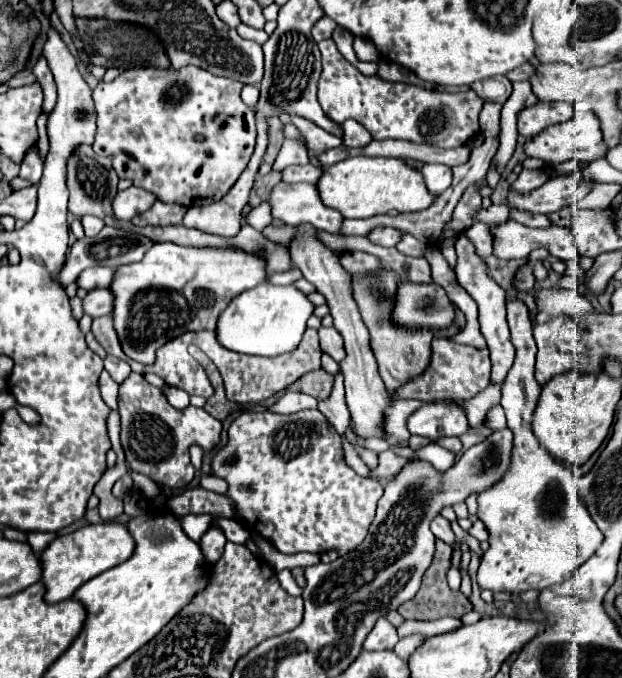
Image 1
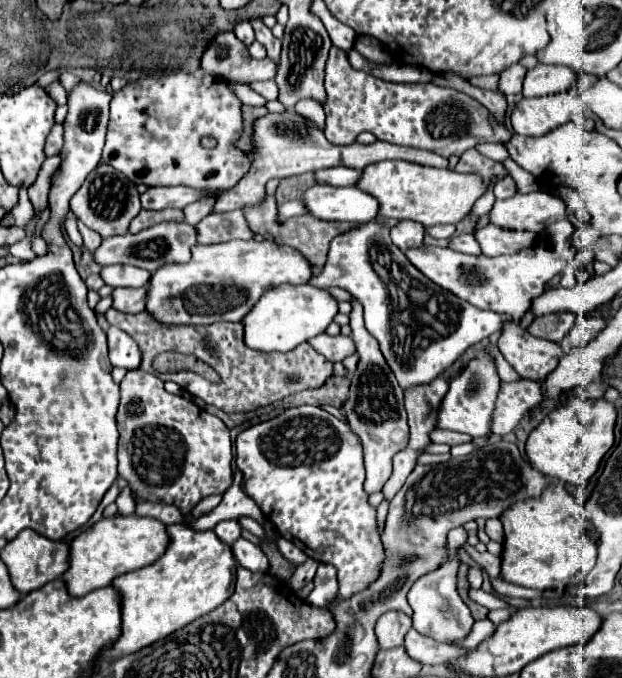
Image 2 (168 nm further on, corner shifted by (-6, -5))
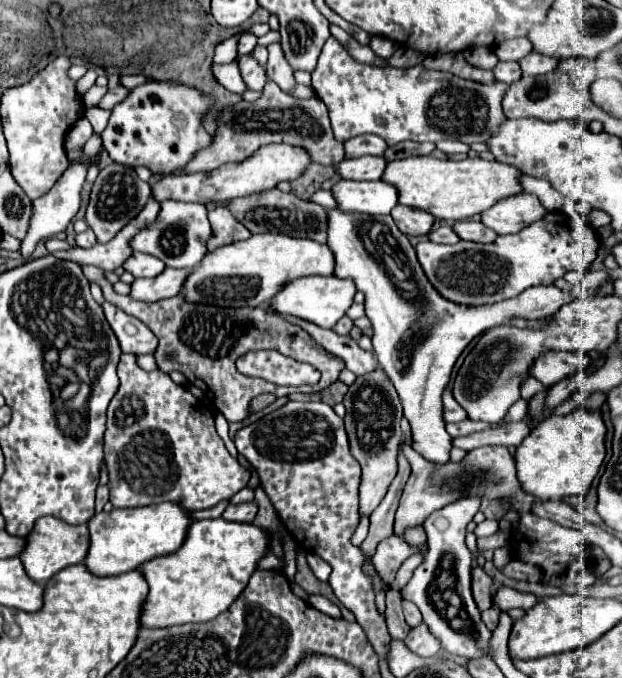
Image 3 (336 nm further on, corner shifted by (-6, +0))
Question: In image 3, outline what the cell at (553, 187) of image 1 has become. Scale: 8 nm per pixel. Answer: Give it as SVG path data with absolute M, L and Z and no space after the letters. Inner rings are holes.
M518 194L500 200L486 212L482 212L482 224L492 228L496 234L514 234L540 220L546 214L544 206L534 194Z

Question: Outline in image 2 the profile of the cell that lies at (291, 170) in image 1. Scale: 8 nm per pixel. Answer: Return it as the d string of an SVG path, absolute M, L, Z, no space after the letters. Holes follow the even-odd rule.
M332 167L332 169L320 169L314 173L316 183L322 185L336 185L336 187L346 187L354 185L360 177L358 169L348 169L348 167Z

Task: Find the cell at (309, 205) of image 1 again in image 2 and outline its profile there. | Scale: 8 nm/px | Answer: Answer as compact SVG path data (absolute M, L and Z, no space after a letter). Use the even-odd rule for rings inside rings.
M312 185L302 195L302 203L306 205L312 217L322 221L352 221L352 223L366 223L378 215L378 201L368 193L362 193L354 187L330 187L330 185Z

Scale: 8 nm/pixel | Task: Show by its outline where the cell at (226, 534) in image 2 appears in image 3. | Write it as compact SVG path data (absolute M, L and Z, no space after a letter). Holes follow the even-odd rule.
M242 502L242 504L230 504L222 518L224 520L232 520L232 522L252 522L254 516L258 512L258 504L256 502Z

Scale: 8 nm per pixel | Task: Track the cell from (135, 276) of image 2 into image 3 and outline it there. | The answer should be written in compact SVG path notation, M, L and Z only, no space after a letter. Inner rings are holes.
M134 252L124 264L124 270L132 272L136 278L154 278L164 272L164 268L166 264L162 260L158 260L156 256L146 256L144 252Z

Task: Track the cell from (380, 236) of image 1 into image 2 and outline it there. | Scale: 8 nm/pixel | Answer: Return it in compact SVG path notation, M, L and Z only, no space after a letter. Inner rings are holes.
M400 221L396 227L390 229L390 237L394 245L398 245L402 251L410 247L420 247L424 239L424 225L418 225L416 221Z

